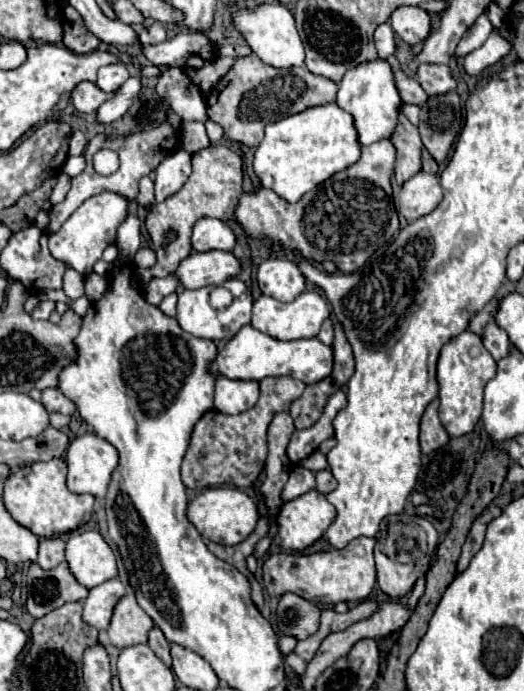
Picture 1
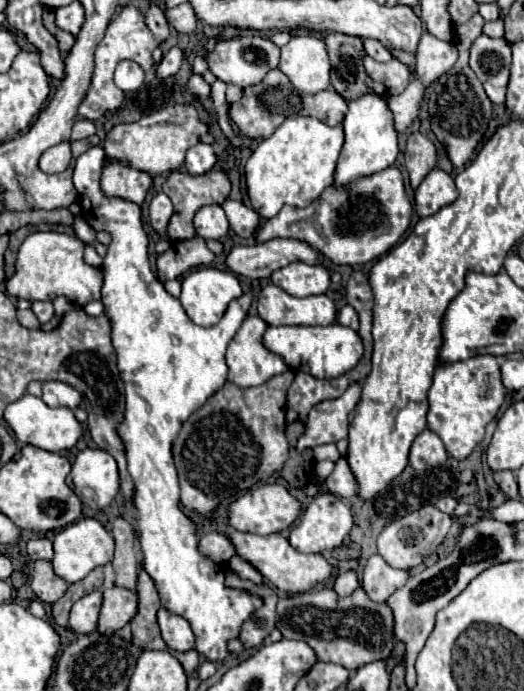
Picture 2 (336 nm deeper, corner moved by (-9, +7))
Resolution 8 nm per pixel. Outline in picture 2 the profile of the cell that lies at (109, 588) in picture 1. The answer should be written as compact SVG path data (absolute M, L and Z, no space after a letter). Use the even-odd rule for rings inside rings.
M94 591L78 599L70 611L70 629L78 635L88 635L98 627L98 609L102 605L102 593Z

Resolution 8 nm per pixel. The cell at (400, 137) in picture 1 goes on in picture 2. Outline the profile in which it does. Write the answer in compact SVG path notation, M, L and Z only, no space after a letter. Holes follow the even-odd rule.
M412 133L406 143L406 169L410 173L410 185L416 189L420 181L436 167L436 147L422 133Z

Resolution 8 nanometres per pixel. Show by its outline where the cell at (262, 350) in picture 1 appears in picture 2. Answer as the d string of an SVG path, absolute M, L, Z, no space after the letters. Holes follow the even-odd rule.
M340 323L326 327L268 327L264 333L264 345L278 353L292 371L304 371L318 379L334 379L350 371L364 355L364 345L360 335Z

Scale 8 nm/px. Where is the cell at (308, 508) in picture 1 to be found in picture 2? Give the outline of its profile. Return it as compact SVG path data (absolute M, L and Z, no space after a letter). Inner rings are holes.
M320 493L314 497L314 501L304 511L300 523L290 531L290 545L294 549L298 549L300 553L332 551L342 545L342 541L350 533L350 529L352 529L352 513L342 503L342 499L332 493Z

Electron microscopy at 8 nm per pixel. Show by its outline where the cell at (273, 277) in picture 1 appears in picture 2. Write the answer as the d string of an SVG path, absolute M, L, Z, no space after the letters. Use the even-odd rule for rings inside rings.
M290 263L272 275L272 283L292 297L320 295L330 287L330 273L322 265Z

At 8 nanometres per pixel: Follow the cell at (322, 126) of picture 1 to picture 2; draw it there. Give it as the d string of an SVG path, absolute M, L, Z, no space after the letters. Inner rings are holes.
M314 117L286 119L268 139L262 139L244 167L248 199L258 217L270 219L284 205L308 207L334 181L334 169L344 143L342 125L330 127Z

